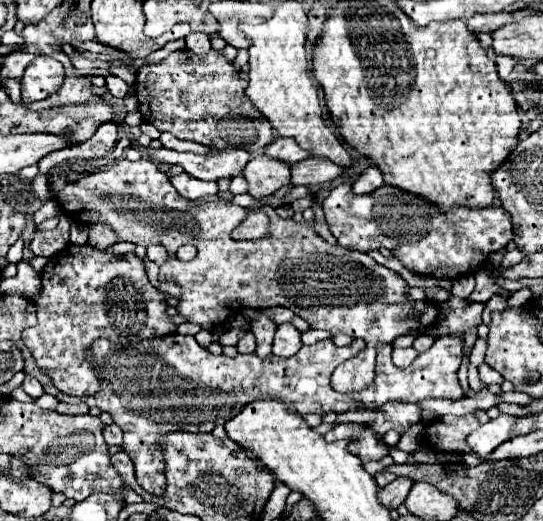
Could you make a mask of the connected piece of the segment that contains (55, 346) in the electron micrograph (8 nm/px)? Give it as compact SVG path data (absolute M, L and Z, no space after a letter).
M69 243L67 249L63 249L47 261L45 269L41 271L41 279L43 287L39 297L35 299L39 323L23 331L23 343L31 351L31 357L35 359L37 367L51 377L51 381L61 393L85 397L95 395L99 391L99 381L91 367L93 359L87 353L87 347L91 347L95 339L103 337L109 341L141 341L149 337L171 335L177 329L177 325L167 315L167 293L155 289L149 283L145 263L135 253L117 255L111 249L101 251L91 245L79 247Z

